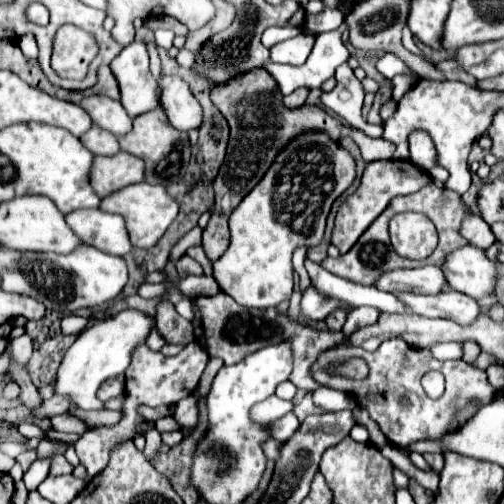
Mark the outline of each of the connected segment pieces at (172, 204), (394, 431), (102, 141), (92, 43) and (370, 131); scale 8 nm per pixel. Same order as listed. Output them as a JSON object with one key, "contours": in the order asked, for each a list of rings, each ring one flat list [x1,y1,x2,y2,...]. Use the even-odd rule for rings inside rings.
{"contours":[[[147,182,131,184,127,188,121,188,109,196,105,196,101,200,99,208,105,212,121,214,125,218,127,230,131,236,131,244,137,248,153,248,179,214,179,202,163,186,155,186,155,184,147,184]],[[385,340,377,348,377,352,363,352,361,348,351,348,351,346,327,350,313,364,313,368,311,368,313,378,319,380,321,384,325,382,327,386,337,388,337,380,333,382,333,378,327,376,327,370,331,366,339,366,339,364,347,362,349,358,363,358,369,366,369,376,363,382,361,380,349,380,345,384,339,384,341,390,351,392,355,396,383,394,387,398,387,410,385,410,387,416,379,414,377,422,381,426,381,432,387,436,387,440,391,440,401,450,405,450,409,444,421,440,421,438,441,438,447,432,459,430,459,424,453,424,453,414,461,406,465,406,467,400,471,400,471,398,479,398,481,406,483,406,495,394,493,386,487,382,485,370,479,370,479,368,475,368,467,362,459,362,459,360,439,362,439,360,431,358,429,352,411,348,405,340],[429,370,439,370,445,376,445,392,437,400,431,400,421,386,421,376]],[[93,126,87,134,81,136,81,142,93,152,93,154,101,154,101,156,115,156,117,152,121,152,119,148,119,140,115,134,99,128,99,126]],[[65,24,63,28,59,28,53,40,51,68,63,78,83,80,97,52,99,52,99,44,95,36,83,32,81,28]],[[347,62,339,66,339,74,335,74,335,78,337,78,337,86,331,92,321,94,323,108,335,112,349,126,357,128,366,135,372,138,381,137,384,130,383,124,367,124,362,117,361,110,365,92]]]}

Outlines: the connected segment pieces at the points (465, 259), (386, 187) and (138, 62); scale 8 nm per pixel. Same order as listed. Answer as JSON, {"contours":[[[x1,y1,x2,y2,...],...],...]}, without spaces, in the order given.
{"contours":[[[463,246,447,256,443,270,453,290,481,300,485,296,491,296,497,288,497,264,499,262,495,258,489,258,483,248]],[[377,160,367,164,361,178,361,186,351,196,347,196,347,200,341,204,337,212,331,242,339,248,341,254,349,252,351,246,359,240,359,236,373,224,373,220,389,206,393,198,417,192,427,184,433,184,433,178,425,170,415,166,411,160]],[[145,42,127,44,111,62,111,70,119,82,121,104,131,118,159,108,159,84,149,70]]]}

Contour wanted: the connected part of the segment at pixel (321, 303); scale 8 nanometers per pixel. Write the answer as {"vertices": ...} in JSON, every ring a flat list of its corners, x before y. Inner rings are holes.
{"vertices":[[313,286,307,288,307,292,303,294,303,300,301,300,301,312,311,320,325,320,331,312,335,312,339,308,351,312,351,308,347,304,343,304,339,300,323,298]]}

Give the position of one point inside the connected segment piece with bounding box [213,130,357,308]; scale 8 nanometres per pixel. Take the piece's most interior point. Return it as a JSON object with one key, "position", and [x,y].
{"position":[288,208]}

